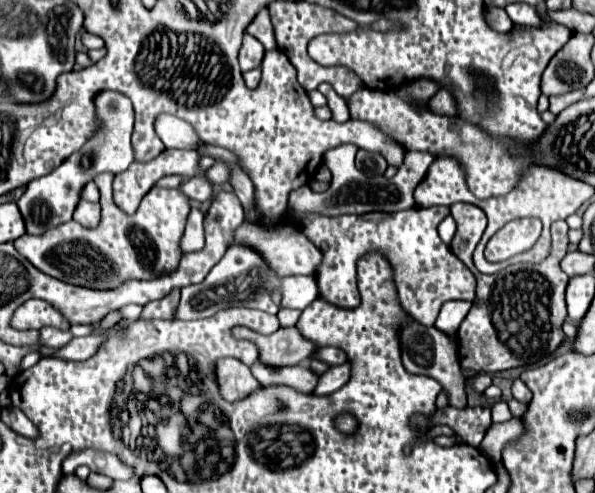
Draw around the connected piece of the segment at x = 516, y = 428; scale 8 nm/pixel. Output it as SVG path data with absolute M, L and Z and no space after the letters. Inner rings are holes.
M511 418L501 424L491 424L487 430L484 439L480 444L480 450L493 462L499 462L501 450L507 442L519 438L523 434L523 422L519 418Z

